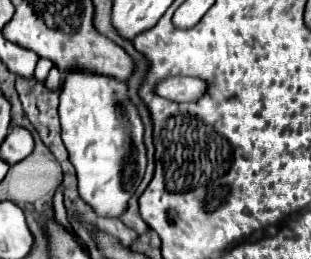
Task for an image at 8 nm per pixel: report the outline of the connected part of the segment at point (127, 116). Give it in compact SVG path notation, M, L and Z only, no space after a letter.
M86 70L64 72L60 88L62 140L78 174L78 192L100 214L118 218L144 178L146 146L138 108L128 100L128 84Z

